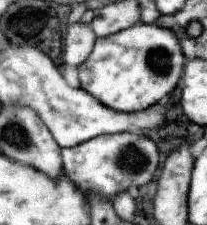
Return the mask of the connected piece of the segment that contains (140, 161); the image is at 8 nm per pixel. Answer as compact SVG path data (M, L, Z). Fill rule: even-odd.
M135 132L113 133L93 137L76 147L66 147L61 150L63 168L69 180L81 190L85 190L85 198L93 194L105 196L111 201L117 194L125 192L131 186L137 186L142 191L144 186L153 178L159 166L159 151L151 138L138 135Z

